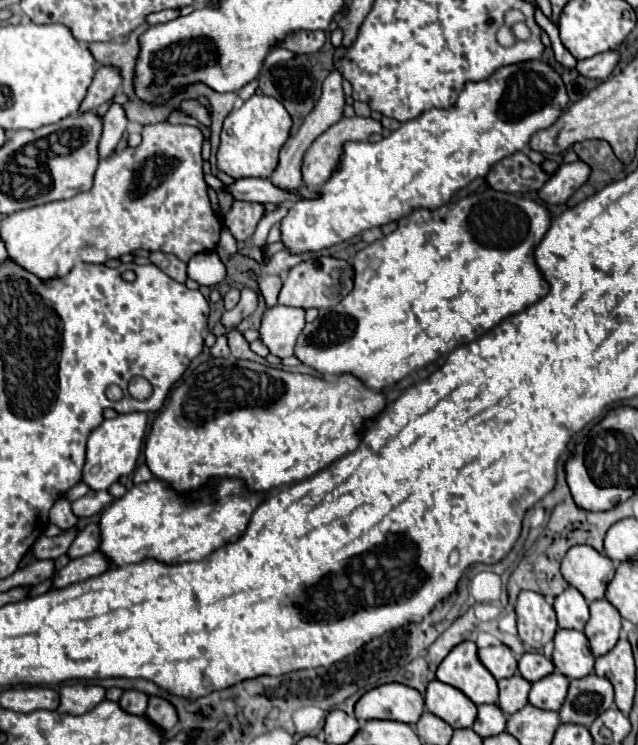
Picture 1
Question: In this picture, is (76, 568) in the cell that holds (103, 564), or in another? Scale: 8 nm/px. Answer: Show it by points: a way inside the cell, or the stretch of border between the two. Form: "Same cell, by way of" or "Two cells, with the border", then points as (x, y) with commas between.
Same cell, by way of (89, 568)

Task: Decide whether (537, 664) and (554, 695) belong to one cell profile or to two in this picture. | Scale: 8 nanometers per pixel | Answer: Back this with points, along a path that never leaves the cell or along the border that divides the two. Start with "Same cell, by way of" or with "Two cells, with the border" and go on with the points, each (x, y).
Two cells, with the border (532, 684), (539, 681), (539, 679), (544, 679), (545, 677), (547, 677), (547, 675), (551, 675), (551, 673), (554, 673), (556, 670)

